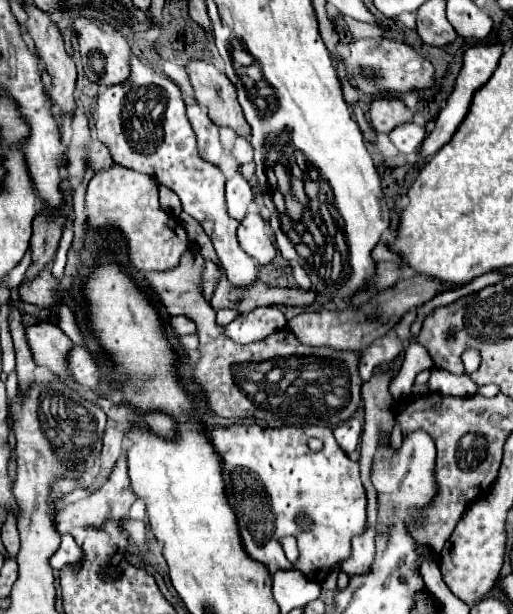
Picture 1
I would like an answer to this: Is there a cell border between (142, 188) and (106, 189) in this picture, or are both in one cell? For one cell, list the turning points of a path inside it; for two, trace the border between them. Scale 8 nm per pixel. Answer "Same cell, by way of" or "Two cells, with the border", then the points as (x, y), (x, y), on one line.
Same cell, by way of (122, 192)

